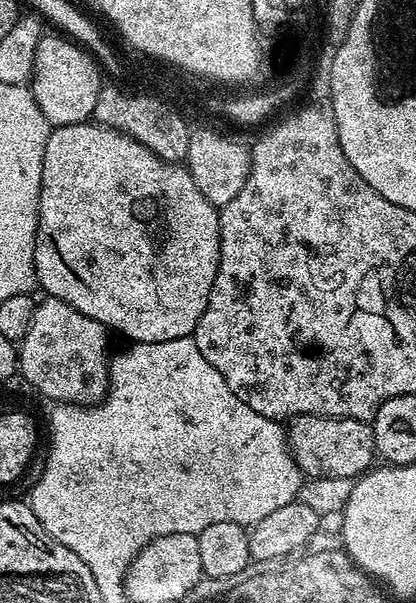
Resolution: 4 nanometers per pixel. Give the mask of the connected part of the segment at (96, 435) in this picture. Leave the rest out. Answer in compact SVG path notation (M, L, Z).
M192 337L170 339L162 343L132 343L129 349L121 351L117 357L111 358L108 366L108 393L99 405L65 405L57 404L52 413L52 446L48 449L48 458L44 461L44 470L32 489L30 504L38 523L62 547L70 547L82 563L90 563L94 567L102 565L118 565L118 549L137 549L139 553L156 537L176 532L199 533L210 523L228 522L251 527L259 523L266 515L278 511L278 507L286 507L286 503L297 500L300 496L302 474L292 458L292 451L286 436L286 429L281 422L266 419L266 415L258 415L230 387L226 387L226 379L218 375L216 368L198 351Z

